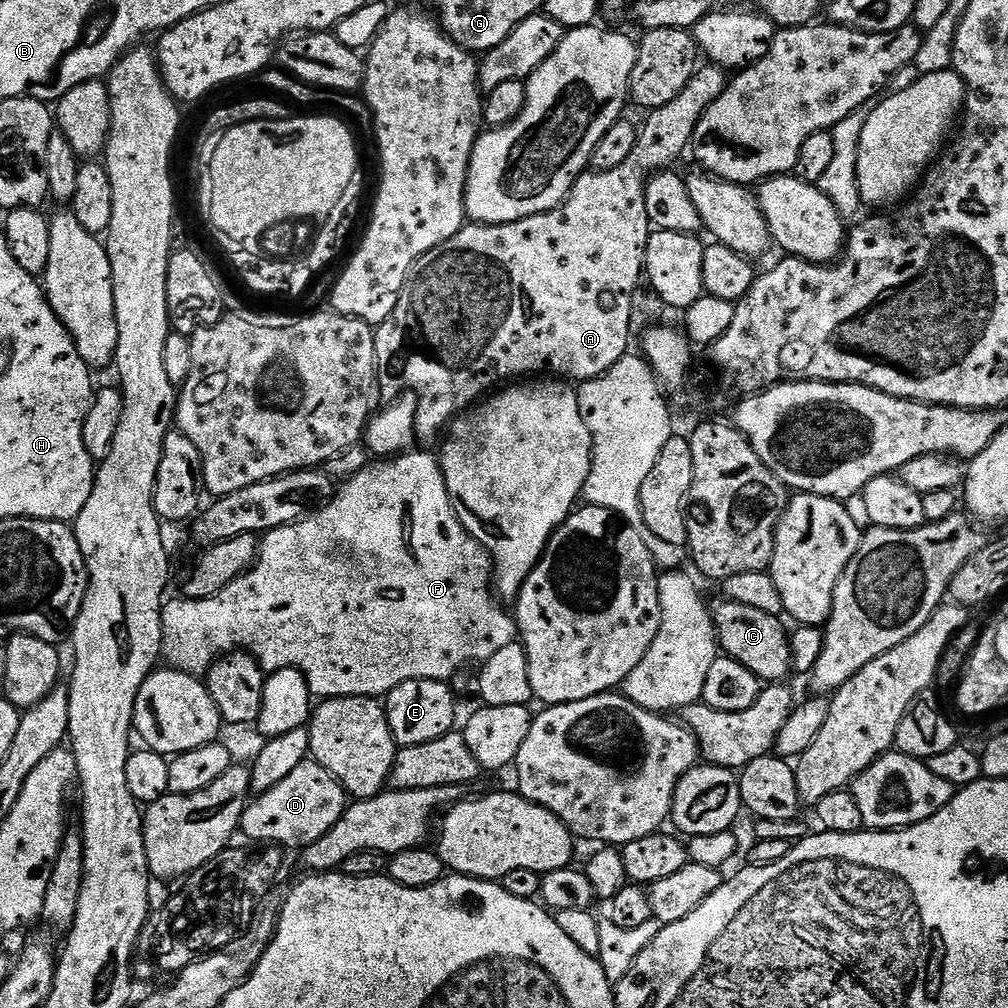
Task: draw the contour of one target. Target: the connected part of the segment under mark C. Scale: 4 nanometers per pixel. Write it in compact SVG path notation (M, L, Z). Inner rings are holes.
M728 600L720 609L715 609L714 623L719 647L723 655L742 662L761 682L787 681L792 667L792 645L789 633L784 633L781 617L762 614L754 606Z

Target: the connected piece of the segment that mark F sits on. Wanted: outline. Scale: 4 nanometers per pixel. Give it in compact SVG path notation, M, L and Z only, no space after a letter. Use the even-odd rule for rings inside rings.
M409 450L395 458L384 458L373 468L364 468L344 489L337 491L332 499L327 504L323 505L319 510L313 511L311 514L299 520L297 524L283 524L281 528L275 528L272 532L267 533L260 540L260 555L251 569L244 572L234 582L230 582L218 594L214 594L210 598L202 598L201 600L189 600L187 598L179 598L180 600L169 599L163 605L160 621L162 622L162 630L164 631L164 642L162 645L162 656L171 667L177 668L180 672L188 672L191 676L200 678L207 673L217 660L221 659L229 652L237 650L247 650L255 657L257 663L260 664L265 673L271 674L277 672L280 668L299 668L300 673L306 678L308 689L316 698L331 698L333 696L370 696L373 698L387 697L388 693L393 692L395 688L402 682L407 680L442 680L445 682L451 681L451 676L455 672L463 670L467 664L479 665L481 662L489 660L494 654L498 654L498 650L502 650L502 646L510 646L514 643L518 636L516 621L511 615L504 613L505 605L498 602L494 595L494 569L492 567L492 558L488 555L485 548L478 543L471 534L464 529L464 520L461 517L456 517L457 509L454 507L454 501L448 494L448 487L444 481L444 471L440 469L439 459L435 455L431 456L428 452L416 452L417 450Z

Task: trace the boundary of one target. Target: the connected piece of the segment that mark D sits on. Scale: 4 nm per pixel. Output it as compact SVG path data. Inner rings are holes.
M309 758L294 766L278 786L259 793L244 810L240 819L243 835L264 844L275 844L285 849L303 850L318 842L342 818L346 807L344 787L327 770Z

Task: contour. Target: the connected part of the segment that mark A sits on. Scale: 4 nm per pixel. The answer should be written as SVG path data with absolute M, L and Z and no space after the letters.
M711 62L705 63L696 71L694 78L690 78L690 82L686 84L686 90L682 90L682 94L678 94L678 98L674 98L674 102L666 102L666 106L653 108L647 113L648 121L645 122L644 128L642 124L639 129L634 150L630 154L630 158L626 158L626 162L622 162L622 166L614 166L614 170L609 172L585 170L574 182L574 186L568 191L568 196L562 204L537 216L522 218L518 222L510 222L509 224L465 223L461 232L454 234L454 238L442 242L442 246L430 250L430 254L426 254L417 262L398 298L398 306L394 306L394 314L390 314L390 318L386 318L384 323L375 329L376 367L383 370L380 378L381 389L385 393L392 392L391 394L400 394L405 390L411 390L416 394L424 392L425 400L419 401L416 410L417 441L436 439L439 441L441 439L440 431L443 428L445 431L453 420L469 411L481 397L491 393L493 389L505 382L512 382L517 378L528 378L533 374L551 374L553 377L563 378L568 382L593 380L606 374L606 370L610 370L610 366L614 366L624 356L629 355L628 339L633 339L634 336L630 330L630 302L634 298L637 288L641 287L642 277L645 275L644 255L650 235L645 185L653 174L661 170L671 169L674 165L672 163L683 152L685 155L689 151L698 122L706 114L708 107L714 102L718 102L720 95L728 89L729 79L729 73L720 65Z

